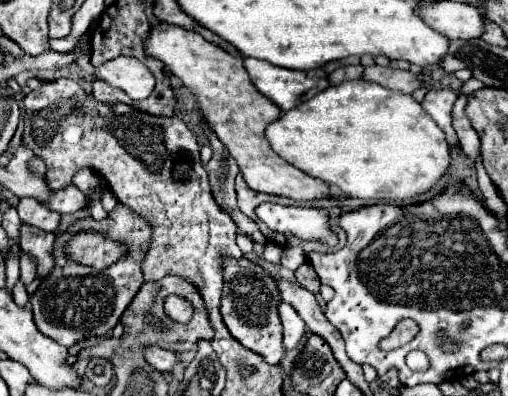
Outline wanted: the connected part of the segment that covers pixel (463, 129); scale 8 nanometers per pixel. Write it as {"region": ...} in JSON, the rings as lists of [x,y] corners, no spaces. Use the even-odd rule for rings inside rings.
{"region":[[[458,95],[458,101],[454,103],[452,119],[454,119],[454,129],[456,129],[456,133],[458,133],[462,151],[472,159],[472,163],[476,163],[476,159],[480,157],[480,137],[478,137],[478,133],[474,131],[474,127],[470,125],[466,113],[464,113],[466,101],[468,101],[468,97],[460,97],[460,95]]]}

